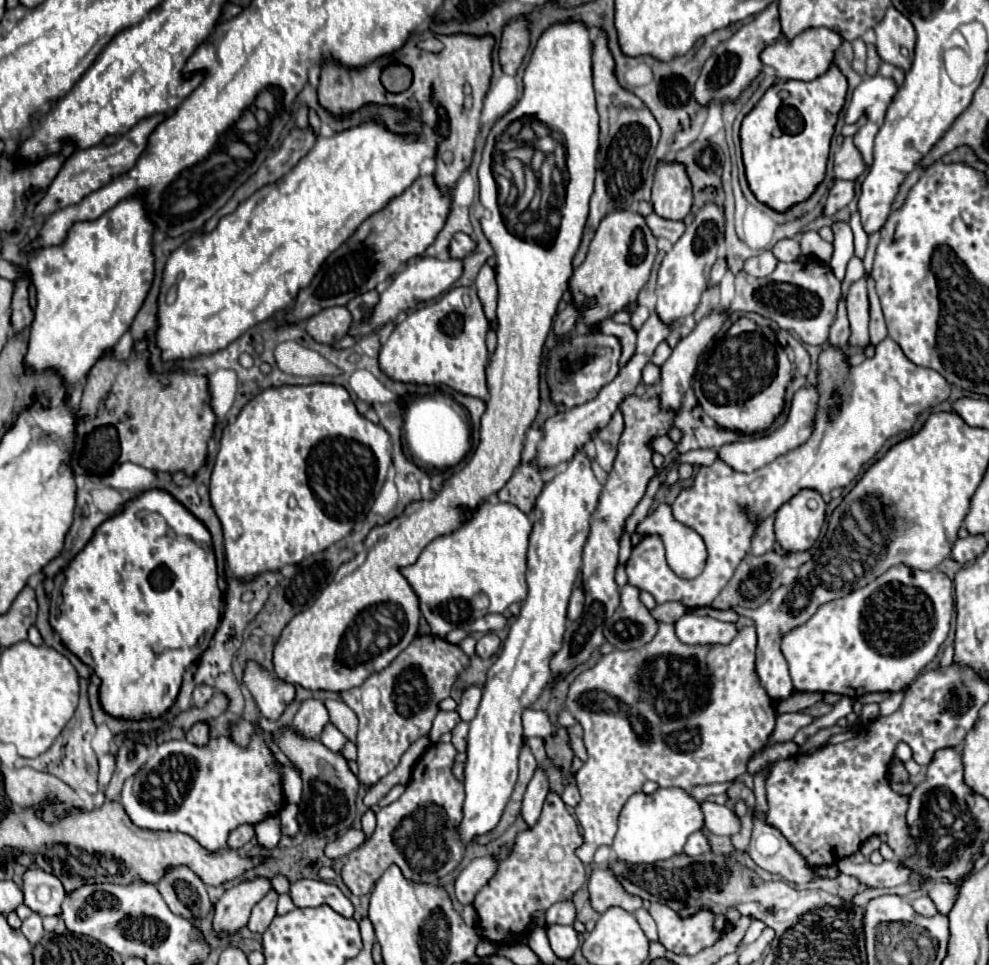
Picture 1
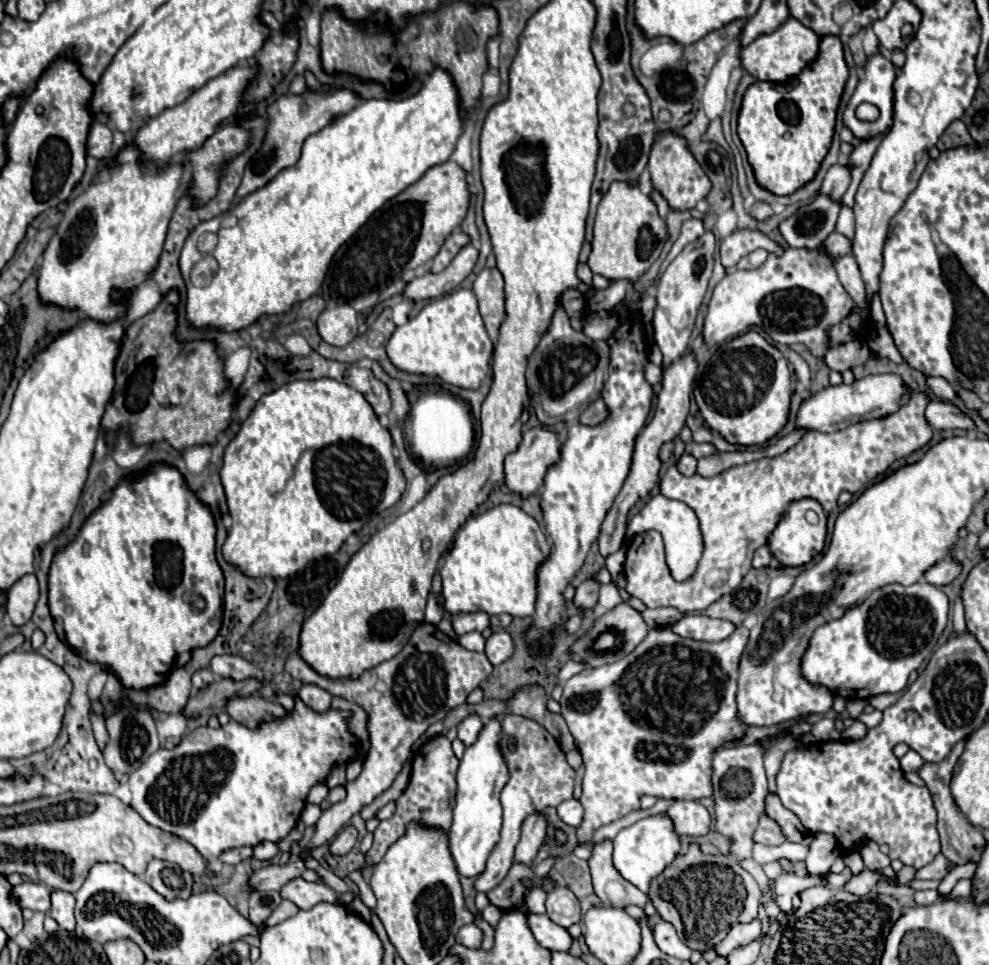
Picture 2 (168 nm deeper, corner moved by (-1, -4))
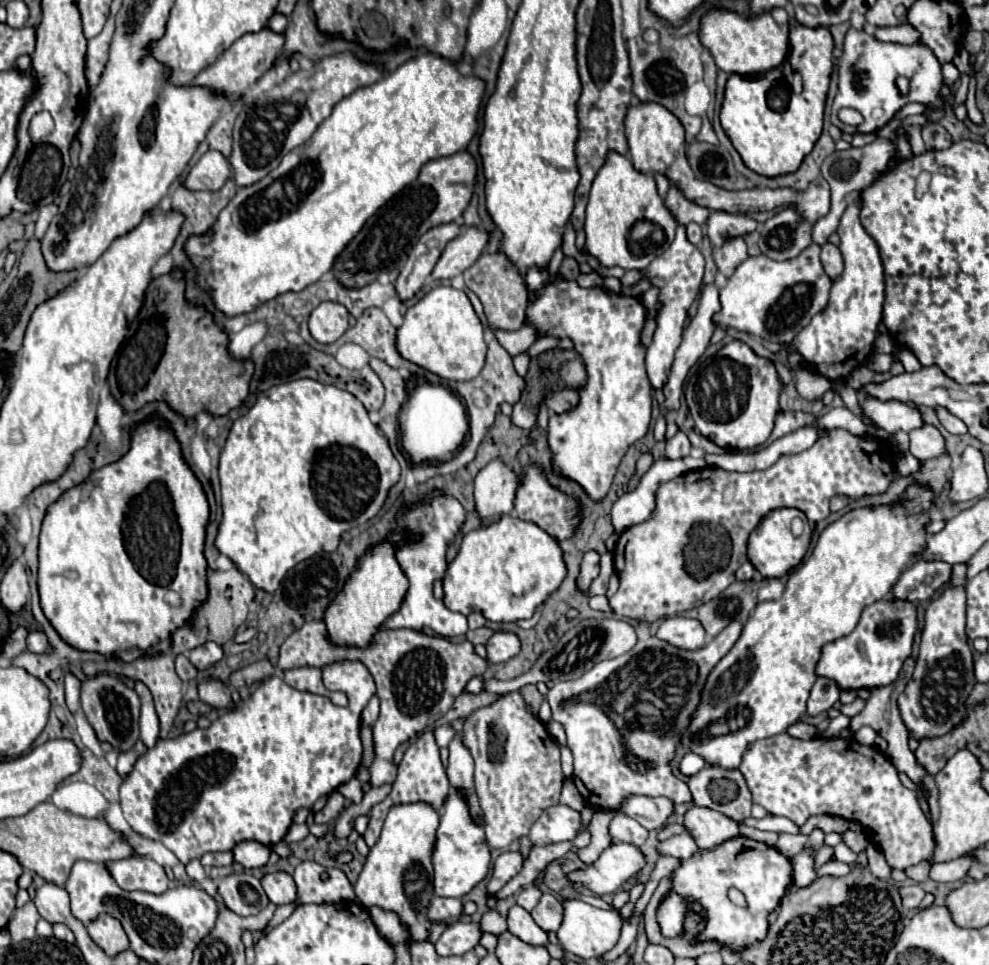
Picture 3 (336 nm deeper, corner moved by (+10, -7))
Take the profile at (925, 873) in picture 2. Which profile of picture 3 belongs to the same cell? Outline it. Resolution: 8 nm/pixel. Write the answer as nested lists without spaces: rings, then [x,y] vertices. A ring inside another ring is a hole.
[[[965,857],[947,861],[947,863],[935,863],[929,869],[929,879],[933,879],[933,881],[959,881],[965,877],[969,865],[971,865],[971,859],[965,859]]]

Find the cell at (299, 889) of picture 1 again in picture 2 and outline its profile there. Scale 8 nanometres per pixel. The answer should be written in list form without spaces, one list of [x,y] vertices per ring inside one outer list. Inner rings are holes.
[[[294,878],[288,884],[282,886],[280,896],[294,902],[302,910],[310,910],[318,902],[332,902],[340,904],[334,890],[328,888],[326,884],[316,884],[316,882],[306,882],[304,878]]]

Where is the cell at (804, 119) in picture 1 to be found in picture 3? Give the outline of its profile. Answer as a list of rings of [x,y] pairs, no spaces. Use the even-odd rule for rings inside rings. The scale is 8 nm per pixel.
[[[793,23],[789,41],[789,55],[777,69],[751,77],[731,75],[721,107],[723,131],[743,163],[763,177],[795,173],[815,147],[823,129],[825,97],[833,71],[833,37],[825,27],[809,29]],[[797,73],[803,79],[801,95],[791,91],[791,77]]]

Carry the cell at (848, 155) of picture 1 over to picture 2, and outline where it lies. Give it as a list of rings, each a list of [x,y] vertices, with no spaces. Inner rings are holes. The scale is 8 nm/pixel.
[[[836,164],[836,166],[832,166],[826,172],[822,188],[820,188],[820,194],[826,194],[834,202],[842,202],[842,196],[846,192],[848,184],[850,184],[850,172],[848,172],[848,168]]]

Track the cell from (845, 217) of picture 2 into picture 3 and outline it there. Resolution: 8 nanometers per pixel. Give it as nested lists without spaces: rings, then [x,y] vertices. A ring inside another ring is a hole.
[[[877,139],[865,147],[859,147],[859,149],[847,149],[847,151],[835,151],[831,153],[825,161],[823,161],[823,167],[821,167],[821,175],[827,179],[829,187],[831,187],[831,209],[825,217],[821,217],[815,227],[813,227],[813,241],[817,245],[825,245],[829,235],[837,231],[839,227],[839,221],[841,221],[841,215],[843,211],[847,209],[849,203],[853,203],[855,199],[859,199],[861,191],[871,185],[875,181],[875,177],[885,171],[889,159],[895,155],[895,147],[891,145],[889,139]]]

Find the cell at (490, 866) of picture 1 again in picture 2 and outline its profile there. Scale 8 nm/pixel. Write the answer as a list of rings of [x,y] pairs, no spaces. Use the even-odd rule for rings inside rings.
[[[516,714],[502,716],[500,726],[502,726],[500,752],[504,754],[504,762],[508,766],[510,778],[504,784],[504,790],[500,792],[500,804],[504,810],[502,838],[492,850],[486,870],[476,878],[478,892],[490,892],[494,886],[498,886],[506,878],[514,862],[514,848],[520,840],[522,822],[532,814],[542,814],[548,806],[556,808],[562,800],[572,798],[572,792],[574,792],[576,772],[566,762],[566,754],[562,752],[556,738],[544,726]]]

